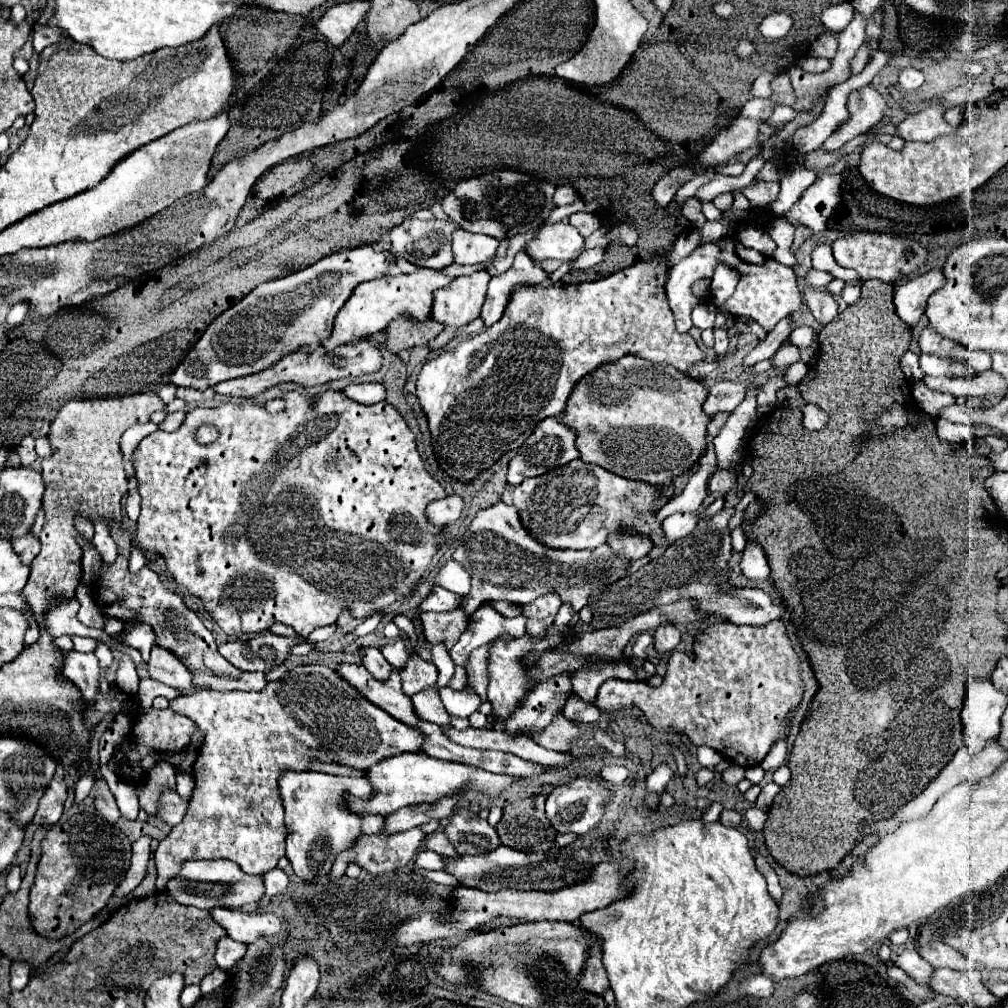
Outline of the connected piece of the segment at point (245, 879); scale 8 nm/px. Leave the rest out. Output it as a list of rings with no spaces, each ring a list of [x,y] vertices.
[[[186,860],[182,862],[176,876],[168,880],[164,892],[176,900],[178,904],[194,906],[194,908],[230,908],[230,906],[244,906],[244,904],[258,904],[264,896],[262,876],[246,876],[238,864],[230,860]]]

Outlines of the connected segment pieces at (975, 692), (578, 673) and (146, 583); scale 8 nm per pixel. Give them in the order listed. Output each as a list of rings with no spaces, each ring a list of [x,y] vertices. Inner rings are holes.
[[[990,678],[972,680],[966,688],[966,702],[962,710],[964,746],[978,754],[990,740],[996,740],[1002,724],[1000,718],[1006,708],[1006,696],[998,692]]]
[[[614,660],[614,662],[590,662],[578,670],[572,672],[574,680],[574,694],[578,694],[582,700],[592,702],[596,698],[596,692],[600,688],[602,682],[606,682],[608,678],[616,678],[616,680],[628,680],[628,682],[636,682],[638,676],[634,672],[634,668],[626,662],[626,660]]]
[[[120,556],[114,564],[102,564],[100,576],[94,580],[94,598],[104,616],[118,618],[120,622],[128,622],[136,618],[138,622],[146,622],[152,626],[156,634],[156,646],[162,646],[176,654],[186,668],[194,676],[194,684],[198,690],[218,690],[218,692],[230,692],[230,690],[262,690],[266,686],[262,672],[244,672],[226,662],[216,648],[212,632],[202,624],[202,620],[182,602],[180,596],[176,596],[172,590],[168,590],[158,574],[144,566],[136,576],[128,570],[128,558]]]

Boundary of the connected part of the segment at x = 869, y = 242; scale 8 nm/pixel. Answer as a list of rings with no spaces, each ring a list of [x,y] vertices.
[[[856,232],[840,240],[834,240],[832,252],[840,266],[856,270],[862,280],[878,278],[882,282],[896,282],[896,280],[910,278],[926,264],[926,256],[928,256],[926,248],[918,242],[904,240],[890,234],[872,234],[872,232]]]

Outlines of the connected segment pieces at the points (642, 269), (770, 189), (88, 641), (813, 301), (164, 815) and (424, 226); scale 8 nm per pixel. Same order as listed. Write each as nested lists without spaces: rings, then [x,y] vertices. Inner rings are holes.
[[[642,262],[640,266],[626,268],[614,276],[594,282],[542,286],[532,290],[518,288],[504,316],[496,324],[464,340],[456,350],[428,360],[418,374],[416,396],[428,418],[432,448],[440,470],[458,484],[470,484],[478,478],[478,472],[488,470],[506,452],[520,448],[540,420],[560,416],[578,380],[626,354],[634,354],[654,364],[674,366],[684,374],[688,374],[696,362],[702,362],[706,354],[698,348],[694,338],[690,334],[676,332],[662,276],[664,270],[660,262]]]
[[[760,182],[754,186],[746,186],[740,190],[742,196],[748,198],[752,208],[766,208],[770,202],[777,199],[780,191],[780,182]]]
[[[74,636],[72,642],[74,642],[74,650],[78,650],[78,652],[94,652],[94,648],[98,644],[94,638],[82,638],[82,636]]]
[[[806,288],[804,294],[804,304],[806,308],[812,312],[812,316],[818,320],[818,322],[824,322],[824,324],[830,324],[836,320],[838,316],[838,304],[834,300],[834,296],[826,290],[812,290],[812,288]]]
[[[166,790],[162,794],[162,804],[160,804],[160,810],[158,810],[156,818],[168,822],[170,826],[176,826],[176,824],[182,822],[182,816],[186,814],[186,808],[188,808],[188,800],[182,800],[178,796],[178,792]]]
[[[406,218],[400,226],[390,230],[390,258],[408,258],[410,262],[432,268],[432,270],[442,270],[454,262],[452,252],[450,252],[450,236],[454,232],[456,224],[448,220],[416,220],[416,218]]]

